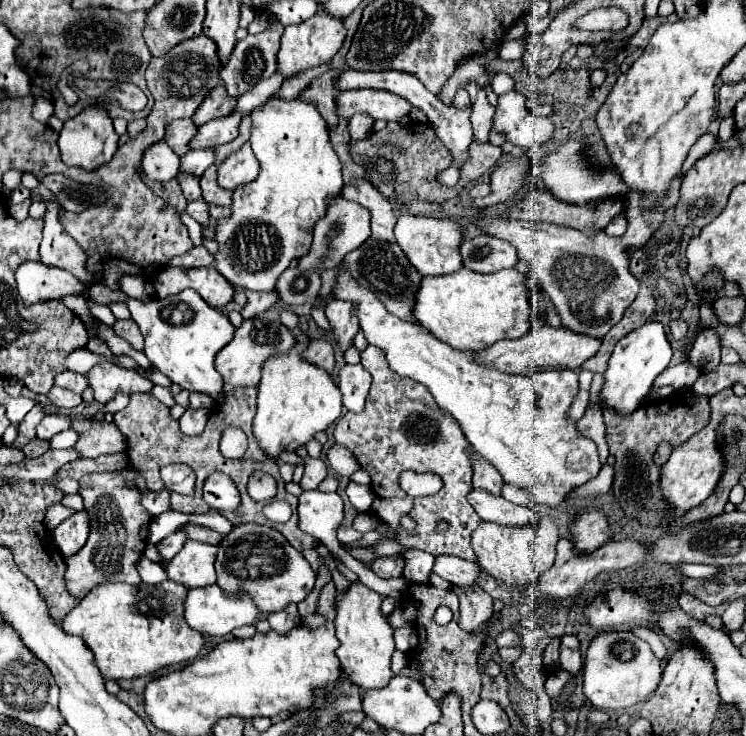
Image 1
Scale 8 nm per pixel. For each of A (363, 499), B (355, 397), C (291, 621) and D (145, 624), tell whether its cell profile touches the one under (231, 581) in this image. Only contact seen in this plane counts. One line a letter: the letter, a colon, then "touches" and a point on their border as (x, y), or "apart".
A: apart
B: apart
C: touches (282, 609)
D: apart

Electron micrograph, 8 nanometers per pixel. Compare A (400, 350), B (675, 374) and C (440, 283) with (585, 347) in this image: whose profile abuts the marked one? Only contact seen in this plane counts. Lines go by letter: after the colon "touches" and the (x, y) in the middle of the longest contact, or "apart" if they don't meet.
A: touches (519, 374)
B: apart
C: touches (507, 338)

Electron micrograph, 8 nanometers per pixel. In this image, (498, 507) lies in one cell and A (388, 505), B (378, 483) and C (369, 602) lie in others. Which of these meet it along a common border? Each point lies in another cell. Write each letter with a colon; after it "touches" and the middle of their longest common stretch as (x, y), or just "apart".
A: apart
B: touches (472, 505)
C: apart

